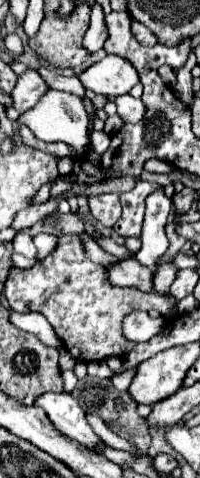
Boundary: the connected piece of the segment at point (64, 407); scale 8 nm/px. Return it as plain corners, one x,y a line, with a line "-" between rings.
46,392
34,404
40,406
48,414
50,422
64,436
80,442
82,446
86,446
90,450
98,450
98,446
102,444
102,438
90,428
90,424
86,422
84,410
70,394

